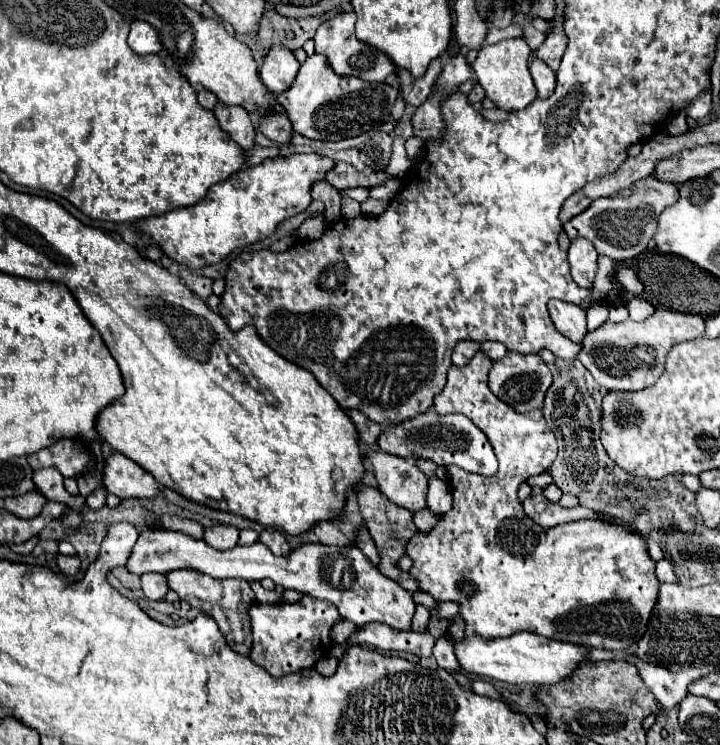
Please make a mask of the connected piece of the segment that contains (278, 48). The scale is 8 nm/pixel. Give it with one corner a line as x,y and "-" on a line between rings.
275,45
267,53
267,59
259,71
259,77
269,89
269,93
273,95
273,99
276,99
279,93
287,91
293,85
299,73
299,67
301,67
299,61
289,49
285,49
283,45

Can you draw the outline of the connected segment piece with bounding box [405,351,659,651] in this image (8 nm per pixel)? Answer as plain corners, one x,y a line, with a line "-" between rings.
475,353
475,357
465,365
465,367
457,367
457,365
451,365
449,367
449,373
447,373
447,385
445,389
435,397
435,403
433,403
433,409
435,413
439,415
449,415
449,413
461,413
465,417
469,417
485,435
487,439
491,441
493,449
495,449
495,455
497,455
497,461
499,461
499,471
491,477
483,477
483,475
475,475
475,473
467,473
463,471
461,467
457,465
449,465
447,467
447,481
449,481
449,487
451,487
451,493
453,493
453,509
447,511
445,515
439,517
437,525
429,531
429,533
415,533
413,539
407,543
405,547
405,555
413,561
413,567
409,569
411,577
417,581
419,585
419,591
421,593
429,593
435,601
455,601
459,603
459,615
463,617
465,621
465,637
471,637
471,635
481,635
485,639
497,639
497,637
509,637
513,633
519,633
519,631
531,631
535,635
541,635
541,637
549,637
549,639
557,639
557,641
567,641
567,643
575,643
575,645
583,645
583,647
597,647
597,649
611,649
611,651
623,651
623,649
629,649
631,645
635,645
645,629
647,629
647,621
649,621
649,613
655,605
655,599
657,599
657,589
659,589
659,581
655,577
655,561
649,557
647,553
647,547
645,543
639,539
639,535
633,535
631,529
627,527
619,527
619,525
611,525
611,523
605,523
605,521
573,521
573,523
561,523
561,525
555,525
555,527
541,527
537,525
535,521
531,521
525,513
523,513
523,507
521,507
521,501
517,499
517,489
523,481
527,481
529,477
533,475
539,475
539,473
545,473
551,463
555,461
557,457
557,441
555,441
555,435
553,431
549,429
549,425
545,423
543,419
543,413
541,411
529,411
529,413
517,413
513,411
509,405
505,405
503,401
499,401
491,389
487,387
487,375
491,371
491,359
485,355
485,353

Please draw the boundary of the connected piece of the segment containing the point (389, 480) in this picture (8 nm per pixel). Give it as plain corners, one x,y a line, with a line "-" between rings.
367,451
363,461
373,467
379,491
387,499
409,511
419,511
427,507
427,477
419,473
413,461
381,451

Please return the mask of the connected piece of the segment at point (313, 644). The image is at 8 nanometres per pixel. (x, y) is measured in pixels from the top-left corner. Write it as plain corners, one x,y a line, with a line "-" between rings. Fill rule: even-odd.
303,597
297,603
259,603
249,609
253,625
253,647
249,657
261,665
271,677
285,677
299,669
313,667
333,647
329,631
339,621
335,605
329,601
313,601

